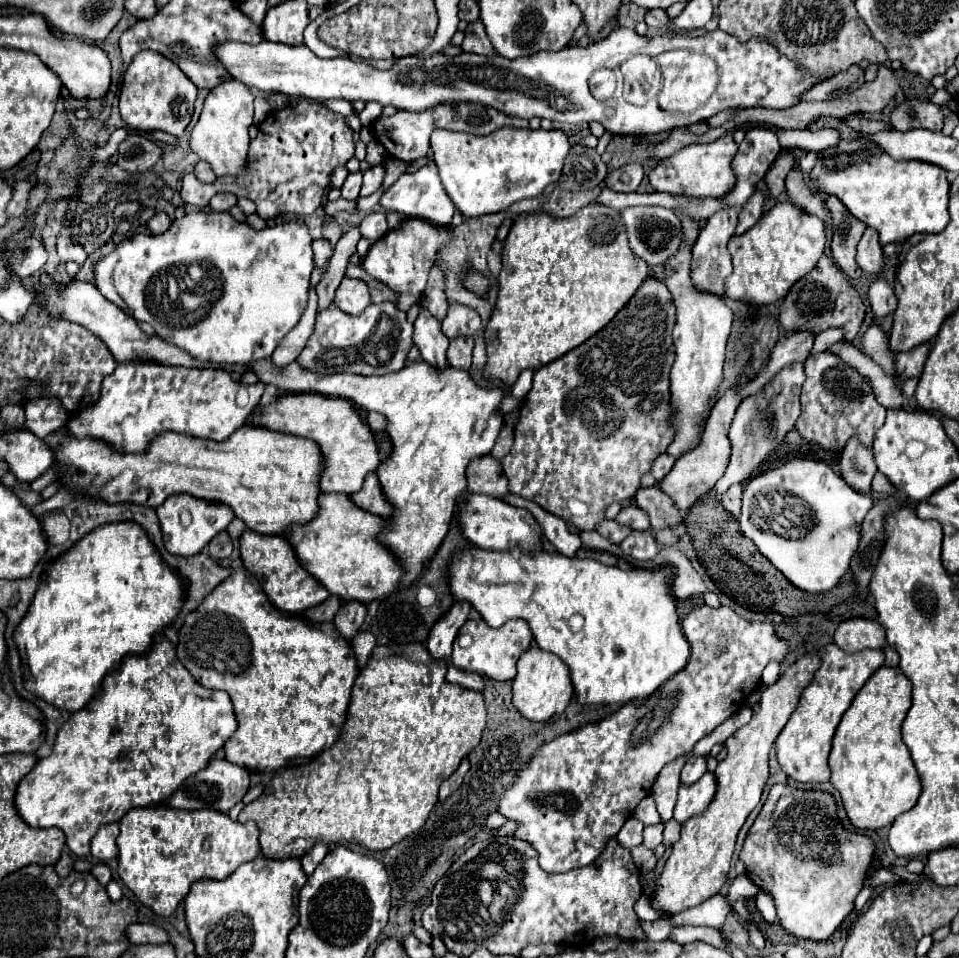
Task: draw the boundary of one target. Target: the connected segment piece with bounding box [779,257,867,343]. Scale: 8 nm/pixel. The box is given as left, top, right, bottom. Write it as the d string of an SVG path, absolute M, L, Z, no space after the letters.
M821 257L817 267L807 273L801 281L797 281L779 309L779 323L787 331L799 331L803 327L821 333L829 327L843 327L845 341L853 341L865 321L865 305L857 293L857 289L847 281L847 277L837 269L837 265L829 257Z

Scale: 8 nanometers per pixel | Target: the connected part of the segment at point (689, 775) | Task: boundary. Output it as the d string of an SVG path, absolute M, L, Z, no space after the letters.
M693 755L687 759L681 771L681 783L695 783L701 779L701 775L707 771L707 757Z

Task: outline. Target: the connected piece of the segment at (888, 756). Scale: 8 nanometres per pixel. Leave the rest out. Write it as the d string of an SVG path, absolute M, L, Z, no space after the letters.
M881 667L877 669L869 681L861 687L855 695L851 707L845 711L829 755L829 769L831 769L831 785L841 793L843 807L849 815L849 821L857 829L883 829L889 827L897 815L909 811L919 797L921 783L907 751L907 745L901 741L901 721L911 705L911 685L909 679L901 673L899 667Z

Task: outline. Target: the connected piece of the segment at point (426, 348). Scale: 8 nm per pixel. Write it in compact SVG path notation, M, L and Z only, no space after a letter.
M419 317L415 321L413 341L419 347L423 361L429 361L431 367L445 369L449 367L449 361L447 361L449 339L441 335L439 327L441 327L441 321L437 321L435 317Z

